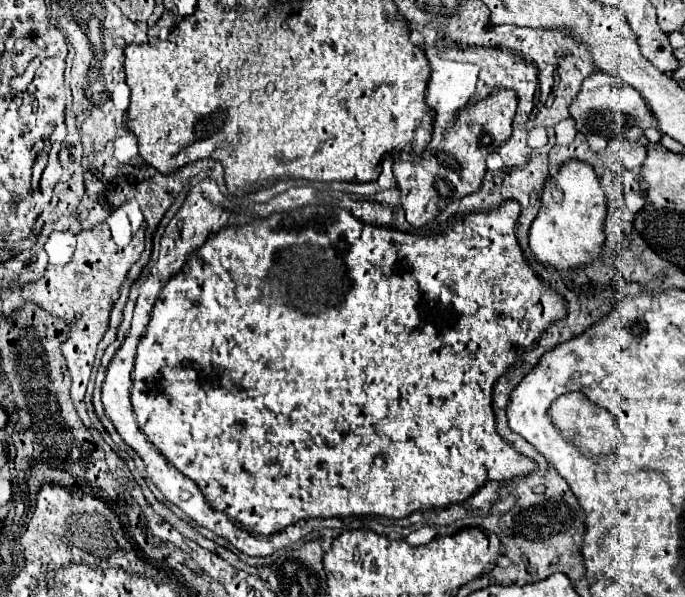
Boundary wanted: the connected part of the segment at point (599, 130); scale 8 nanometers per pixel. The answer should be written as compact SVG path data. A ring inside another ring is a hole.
M596 71L590 77L584 79L582 89L578 97L570 105L570 117L576 121L576 129L582 135L604 135L604 137L616 137L620 133L620 139L636 141L642 137L642 131L648 127L656 127L656 119L648 111L644 99L636 89L622 83L620 77Z

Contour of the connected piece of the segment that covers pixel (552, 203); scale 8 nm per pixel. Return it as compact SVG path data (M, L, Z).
M580 161L562 165L554 179L548 179L542 191L540 215L530 227L530 249L536 261L560 273L570 273L588 267L602 255L606 199L594 169Z

